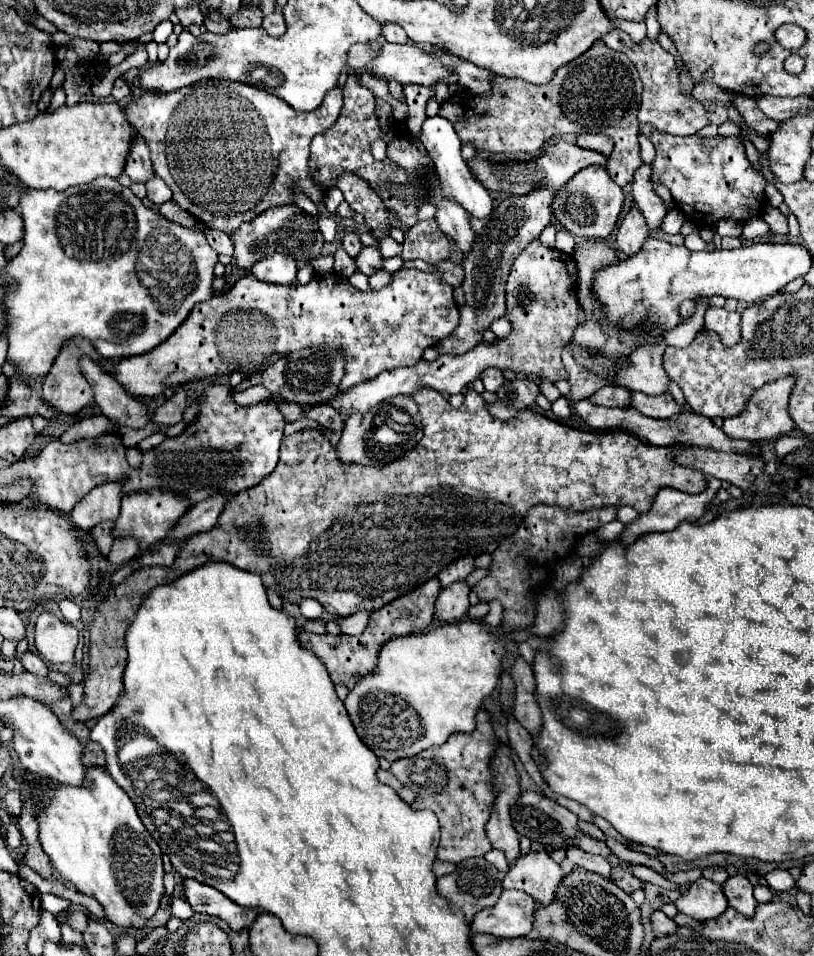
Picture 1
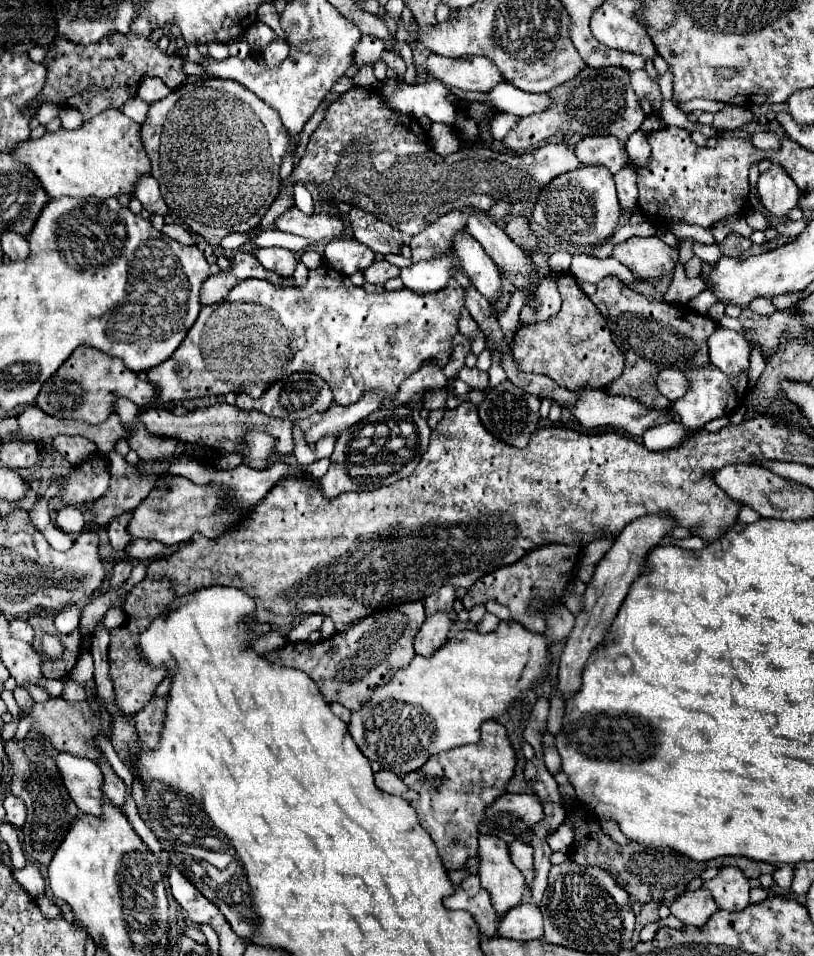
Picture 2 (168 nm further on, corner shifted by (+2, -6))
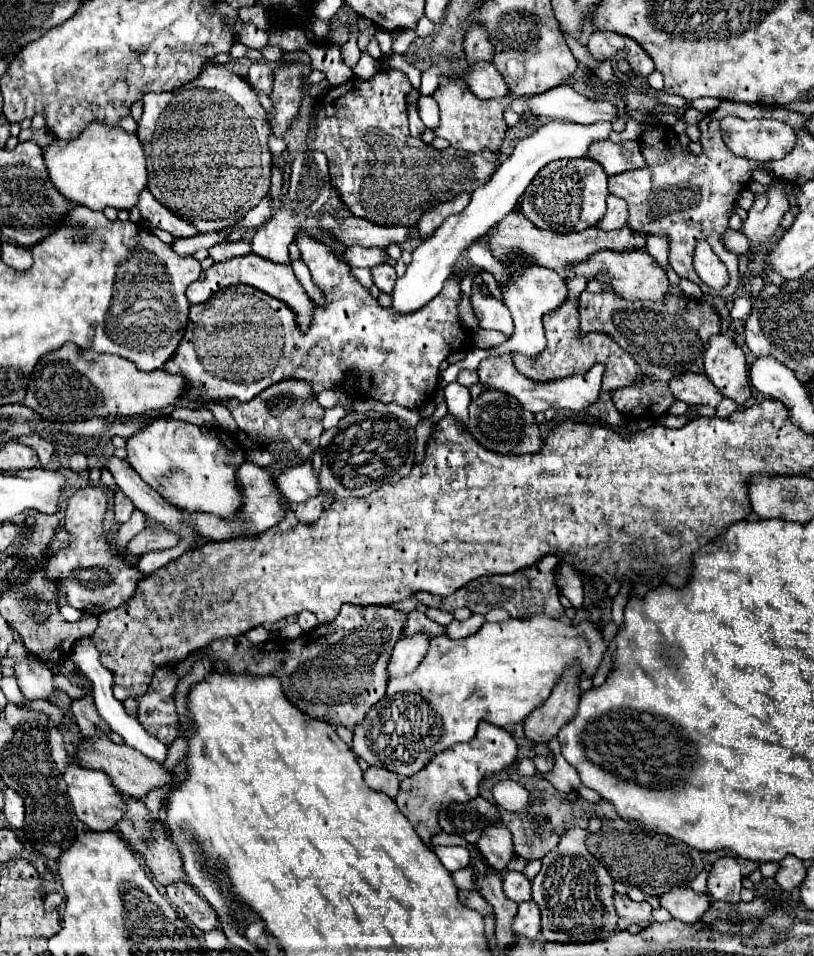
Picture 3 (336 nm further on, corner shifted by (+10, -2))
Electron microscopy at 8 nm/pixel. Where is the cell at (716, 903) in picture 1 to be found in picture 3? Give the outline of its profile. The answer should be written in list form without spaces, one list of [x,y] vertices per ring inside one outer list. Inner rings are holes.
[[[674,888],[668,894],[660,896],[660,906],[666,908],[672,918],[686,924],[694,924],[710,906],[708,894],[698,894],[692,888]]]

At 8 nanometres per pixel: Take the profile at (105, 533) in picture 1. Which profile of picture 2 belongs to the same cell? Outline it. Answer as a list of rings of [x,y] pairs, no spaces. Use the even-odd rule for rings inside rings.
[[[126,512],[126,514],[120,514],[118,518],[114,518],[110,522],[110,544],[112,544],[112,548],[122,550],[130,542],[130,534],[126,530],[130,518],[132,518],[132,512]]]

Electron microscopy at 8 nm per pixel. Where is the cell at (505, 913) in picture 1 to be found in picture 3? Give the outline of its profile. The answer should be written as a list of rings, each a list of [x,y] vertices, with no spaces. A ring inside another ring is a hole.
[[[534,900],[518,904],[518,914],[512,920],[512,930],[514,930],[514,934],[526,936],[528,940],[538,938],[538,934],[540,934],[540,910],[538,910]]]

